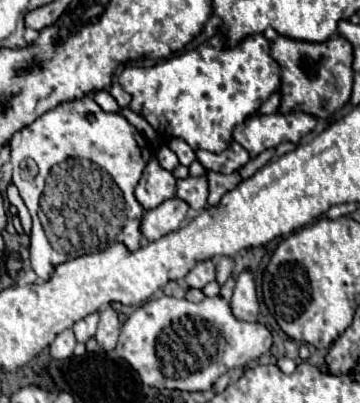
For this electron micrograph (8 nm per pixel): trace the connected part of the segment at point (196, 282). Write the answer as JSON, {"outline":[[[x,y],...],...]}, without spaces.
{"outline":[[[211,260],[195,264],[195,268],[191,268],[191,272],[185,276],[189,288],[203,288],[211,280],[215,280],[215,264]]]}

